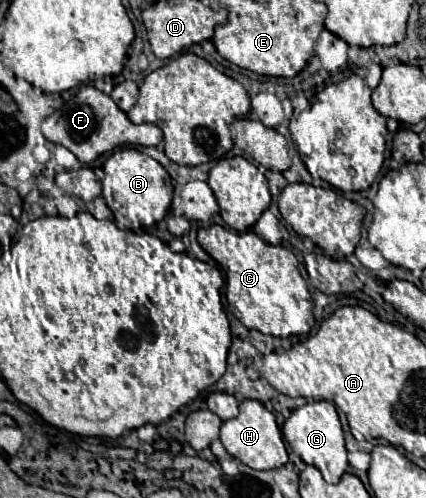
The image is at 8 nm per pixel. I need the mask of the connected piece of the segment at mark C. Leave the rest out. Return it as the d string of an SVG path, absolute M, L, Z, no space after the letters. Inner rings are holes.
M222 225L200 229L198 243L224 269L226 299L242 325L280 339L290 335L308 335L314 325L314 301L298 271L298 259L290 249L282 245L274 247L254 233L228 231Z

